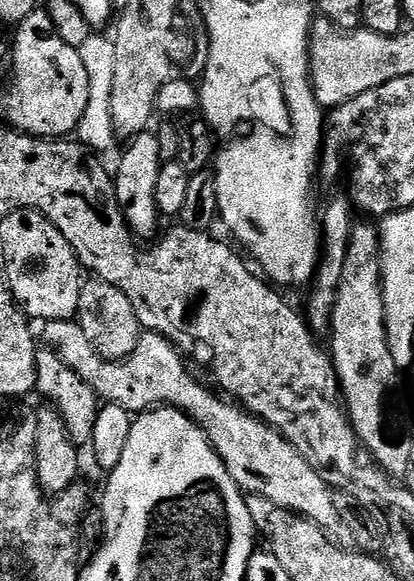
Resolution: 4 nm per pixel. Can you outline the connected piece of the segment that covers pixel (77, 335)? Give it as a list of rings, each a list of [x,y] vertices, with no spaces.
[[[75,319],[71,321],[50,321],[43,326],[43,329],[43,344],[47,348],[53,349],[58,357],[62,359],[62,363],[66,363],[66,367],[70,367],[70,371],[75,371],[82,379],[82,383],[86,383],[86,387],[90,387],[90,391],[94,391],[101,402],[122,407],[133,415],[139,415],[161,407],[180,410],[181,413],[185,413],[189,419],[196,422],[203,429],[204,434],[208,436],[209,443],[214,447],[214,451],[222,459],[226,471],[230,471],[234,483],[245,494],[265,497],[270,499],[270,503],[278,503],[278,507],[288,509],[299,517],[305,517],[306,520],[313,521],[319,529],[324,530],[333,539],[344,539],[340,537],[347,538],[349,536],[348,529],[339,517],[337,508],[334,507],[332,497],[334,490],[325,483],[323,473],[319,469],[310,467],[310,463],[306,463],[302,459],[299,451],[278,430],[266,424],[261,417],[256,417],[248,412],[235,400],[225,399],[215,388],[209,387],[207,384],[204,386],[184,366],[186,364],[185,358],[171,341],[166,340],[157,333],[141,332],[138,347],[134,347],[134,351],[126,360],[117,363],[108,361],[102,355],[98,355],[98,351],[94,351],[94,347],[90,347],[86,334],[82,332],[79,321]]]

